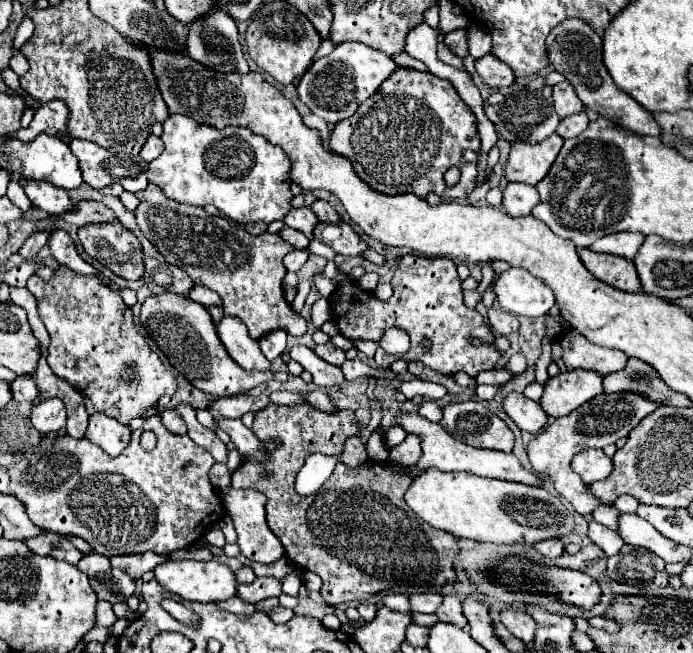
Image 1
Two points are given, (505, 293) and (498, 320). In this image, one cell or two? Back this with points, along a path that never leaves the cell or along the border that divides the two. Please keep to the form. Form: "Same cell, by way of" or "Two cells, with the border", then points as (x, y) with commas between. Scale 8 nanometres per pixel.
Two cells, with the border (497, 278), (494, 281), (495, 302), (497, 306), (517, 316)

